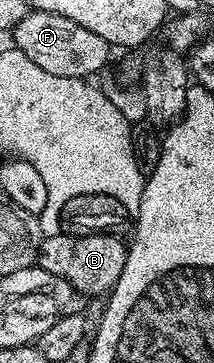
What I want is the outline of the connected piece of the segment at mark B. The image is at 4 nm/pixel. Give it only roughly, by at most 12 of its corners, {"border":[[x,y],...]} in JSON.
{"border":[[114,233],[43,237],[36,265],[83,298],[113,290],[127,242]]}

